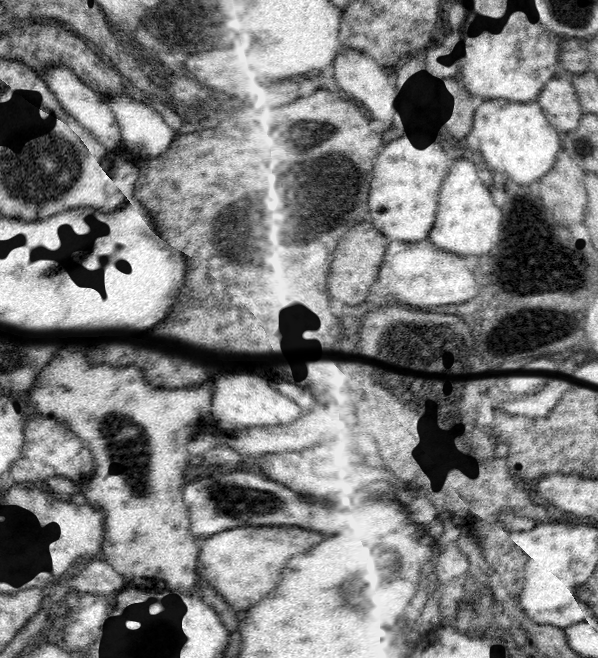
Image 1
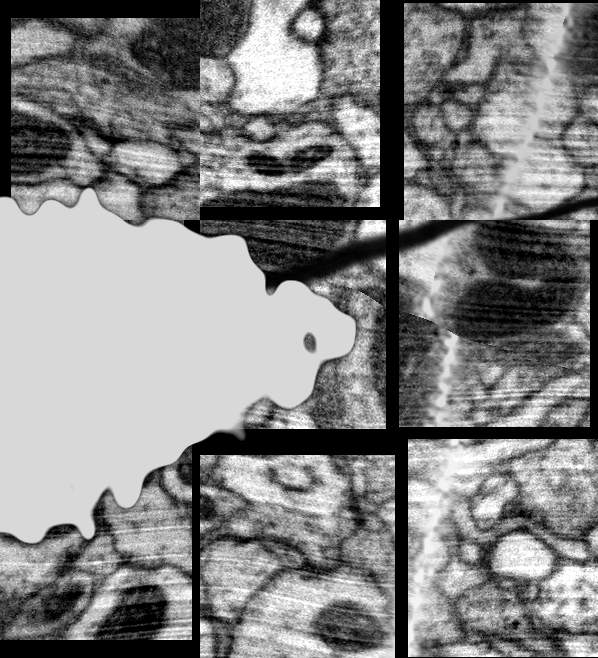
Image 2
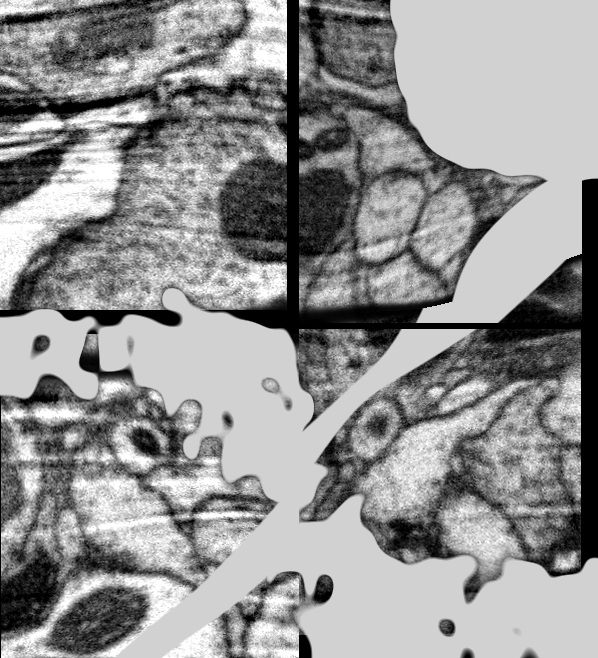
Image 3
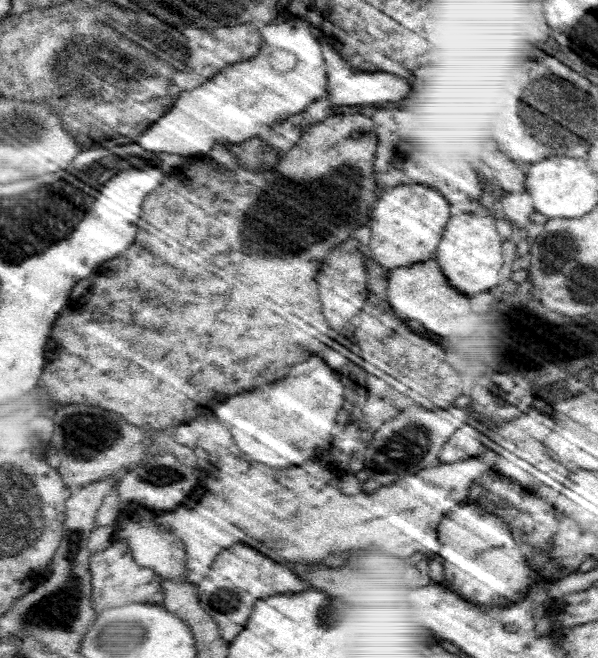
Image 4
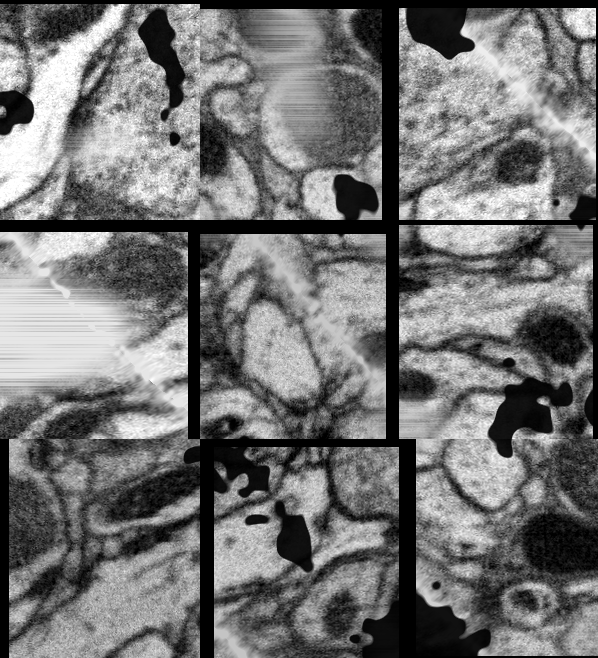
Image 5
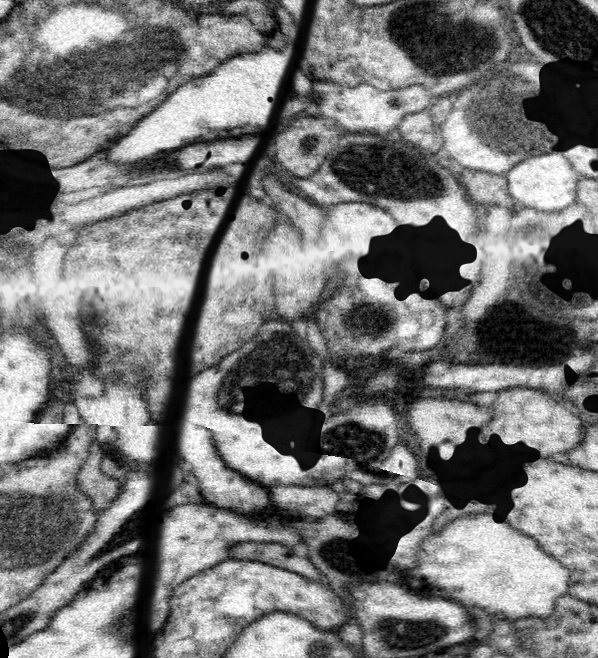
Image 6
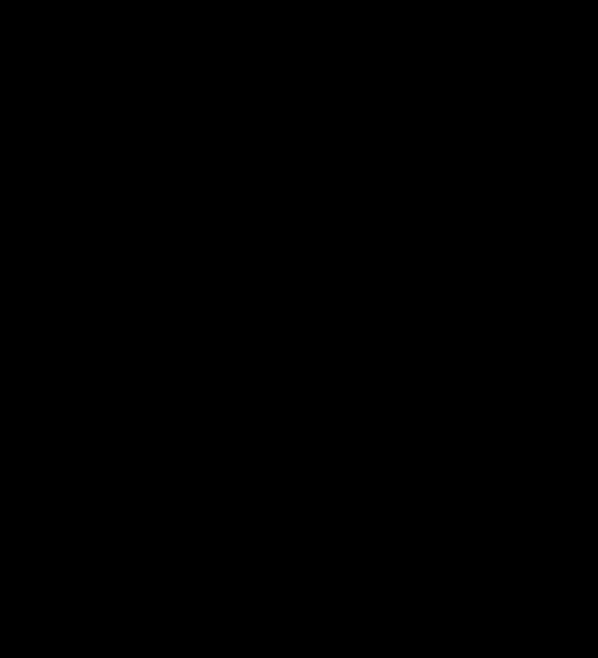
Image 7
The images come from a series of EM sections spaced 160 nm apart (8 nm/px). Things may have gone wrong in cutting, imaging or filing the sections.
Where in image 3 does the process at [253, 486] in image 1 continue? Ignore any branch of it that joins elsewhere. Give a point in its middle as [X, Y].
[137, 448]

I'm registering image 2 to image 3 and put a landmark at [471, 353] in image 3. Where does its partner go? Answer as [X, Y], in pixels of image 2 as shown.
[479, 355]

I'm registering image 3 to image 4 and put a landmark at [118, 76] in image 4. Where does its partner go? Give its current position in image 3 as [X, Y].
[93, 61]

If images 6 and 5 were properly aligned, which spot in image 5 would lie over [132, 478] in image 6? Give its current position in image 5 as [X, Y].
[79, 472]

